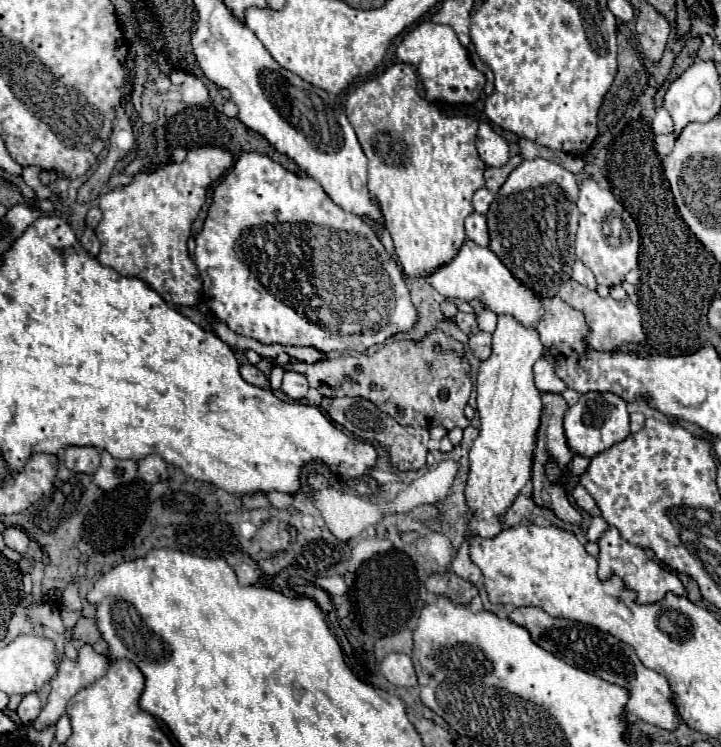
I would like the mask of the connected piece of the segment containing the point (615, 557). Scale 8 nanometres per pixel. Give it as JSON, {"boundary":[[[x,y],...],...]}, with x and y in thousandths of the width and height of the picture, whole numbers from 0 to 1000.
{"boundary":[[[843,705],[843,711],[829,722],[829,732],[832,732],[832,743],[829,743],[829,772],[835,778],[843,778],[846,772],[860,772],[865,786],[882,794],[882,807],[885,810],[902,810],[910,807],[915,802],[924,799],[924,794],[940,794],[940,797],[951,797],[951,788],[946,783],[946,778],[940,775],[940,770],[929,762],[921,762],[918,756],[907,754],[904,748],[896,746],[890,732],[882,732],[871,724],[863,722],[860,711],[854,705]]]}

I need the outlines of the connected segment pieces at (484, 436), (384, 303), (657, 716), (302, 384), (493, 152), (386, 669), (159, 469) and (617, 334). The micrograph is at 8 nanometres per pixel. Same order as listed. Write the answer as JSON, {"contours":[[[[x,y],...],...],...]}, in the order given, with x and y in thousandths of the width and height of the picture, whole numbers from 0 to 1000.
{"contours":[[[[693,422],[682,448],[682,475],[663,494],[663,558],[666,582],[652,601],[652,633],[646,647],[646,673],[655,684],[649,714],[627,751],[627,764],[652,780],[669,775],[666,762],[652,748],[655,719],[688,719],[699,705],[699,689],[716,671],[724,652],[738,639],[738,604],[749,569],[752,537],[741,518],[738,489],[752,478],[752,459],[741,440],[724,438],[713,424]]],[[[336,205],[325,224],[311,234],[311,240],[294,253],[294,274],[288,280],[288,290],[283,296],[280,309],[272,317],[272,339],[269,339],[272,357],[277,363],[280,387],[283,395],[291,400],[286,403],[288,414],[311,430],[325,446],[333,446],[338,451],[350,451],[366,462],[388,459],[388,462],[427,462],[438,465],[449,473],[474,470],[474,467],[491,467],[491,470],[508,470],[519,462],[527,462],[541,448],[549,448],[555,443],[566,443],[577,427],[580,419],[569,403],[569,390],[558,373],[558,365],[549,355],[549,349],[541,344],[541,339],[533,333],[527,320],[521,317],[519,307],[494,285],[483,285],[474,277],[469,277],[444,250],[444,245],[427,234],[411,234],[397,229],[388,218],[380,218],[374,210],[361,205]]],[[[718,813],[713,815],[707,823],[707,831],[730,839],[738,850],[738,855],[755,866],[757,871],[768,874],[768,877],[785,877],[799,893],[807,893],[810,898],[821,898],[829,906],[863,917],[874,925],[874,938],[868,944],[868,952],[882,957],[885,963],[910,971],[915,976],[938,976],[943,957],[938,952],[938,930],[932,928],[926,909],[915,901],[910,901],[907,896],[899,896],[888,888],[888,882],[882,880],[879,869],[868,861],[863,861],[857,853],[838,847],[827,839],[802,834],[802,831],[791,831],[791,829],[771,829],[763,826],[755,815],[749,813]]],[[[397,497],[397,499],[394,499],[394,510],[391,510],[391,523],[394,523],[402,534],[408,534],[408,537],[422,534],[422,529],[424,529],[424,523],[427,523],[427,510],[424,510],[424,505],[416,502],[416,499]]],[[[666,165],[666,170],[663,170],[660,199],[663,199],[666,213],[677,224],[696,224],[707,210],[705,189],[696,181],[691,181],[677,165]]],[[[541,874],[533,880],[530,890],[527,890],[533,906],[552,917],[552,920],[577,920],[580,909],[577,909],[577,898],[571,890],[571,882],[560,874]]],[[[214,606],[200,612],[200,614],[194,614],[191,617],[191,636],[205,647],[216,647],[222,641],[233,641],[233,631],[230,631],[227,614],[214,609]]],[[[785,376],[774,395],[791,406],[793,411],[804,414],[813,424],[813,432],[818,438],[818,448],[816,448],[816,462],[821,467],[829,467],[829,470],[849,470],[849,467],[857,467],[868,459],[890,459],[893,456],[893,443],[890,443],[890,424],[888,424],[888,414],[874,403],[854,403],[849,398],[832,398],[827,390],[799,379],[799,376]]]]}

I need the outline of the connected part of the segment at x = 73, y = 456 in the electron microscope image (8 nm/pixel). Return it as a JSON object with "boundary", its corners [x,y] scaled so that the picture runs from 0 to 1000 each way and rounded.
{"boundary":[[[94,598],[89,620],[105,633],[133,633],[139,622],[139,604],[133,598]]]}

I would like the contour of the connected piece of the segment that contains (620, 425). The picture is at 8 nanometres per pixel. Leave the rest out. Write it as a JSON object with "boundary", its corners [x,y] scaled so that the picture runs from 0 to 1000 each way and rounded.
{"boundary":[[[810,526],[802,539],[793,542],[782,556],[782,577],[788,598],[810,612],[824,612],[827,606],[849,598],[852,593],[874,582],[874,558],[868,537],[852,526]]]}

